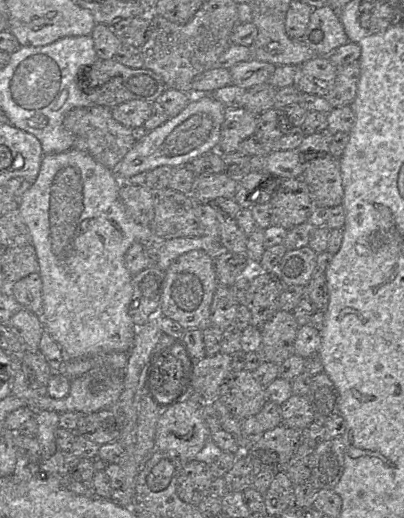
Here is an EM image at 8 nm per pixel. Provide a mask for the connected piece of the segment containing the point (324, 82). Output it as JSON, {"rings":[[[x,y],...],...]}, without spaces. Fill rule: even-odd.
{"rings":[[[314,56],[297,67],[294,85],[304,94],[326,97],[333,88],[338,68],[327,56]]]}

